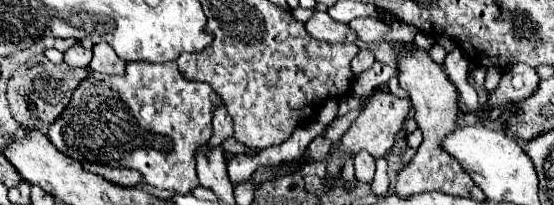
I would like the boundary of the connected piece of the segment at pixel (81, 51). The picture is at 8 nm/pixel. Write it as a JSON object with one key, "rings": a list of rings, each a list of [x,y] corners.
{"rings":[[[74,45],[64,53],[64,63],[70,67],[88,69],[90,61],[92,61],[92,49],[86,49],[82,45]]]}

